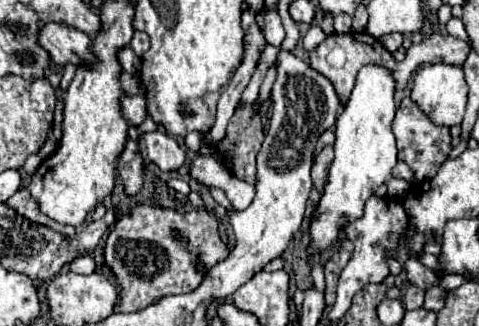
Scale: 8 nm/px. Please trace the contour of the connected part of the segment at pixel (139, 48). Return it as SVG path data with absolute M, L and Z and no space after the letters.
M136 30L128 46L134 50L136 56L142 56L142 54L148 50L148 46L150 46L150 38L148 38L146 32L138 32L138 30Z

